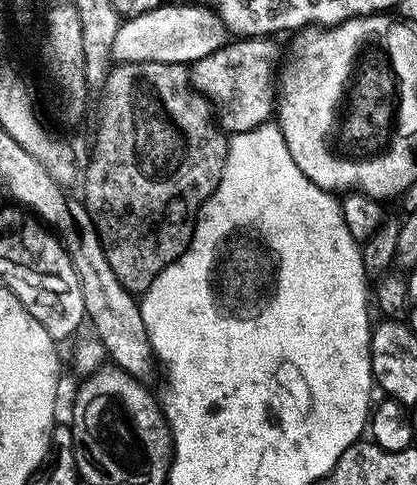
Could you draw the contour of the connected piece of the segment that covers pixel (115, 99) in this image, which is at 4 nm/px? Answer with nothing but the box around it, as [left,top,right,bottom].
[85,61,229,295]

